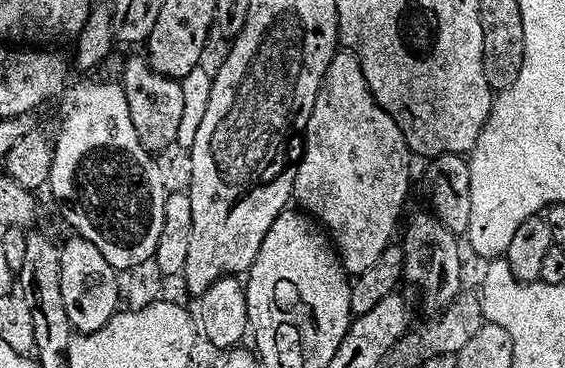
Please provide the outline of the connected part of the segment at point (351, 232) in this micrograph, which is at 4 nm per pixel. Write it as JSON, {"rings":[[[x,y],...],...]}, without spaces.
{"rings":[[[341,53],[333,61],[335,78],[332,80],[333,88],[331,83],[327,91],[329,104],[325,107],[325,128],[321,131],[321,140],[306,153],[305,160],[300,161],[297,167],[295,199],[331,236],[346,272],[350,276],[361,277],[361,267],[377,263],[378,256],[382,256],[383,251],[394,242],[393,234],[397,231],[401,210],[409,199],[410,140],[397,120],[377,102],[377,96],[362,70],[362,60],[353,55]]]}

